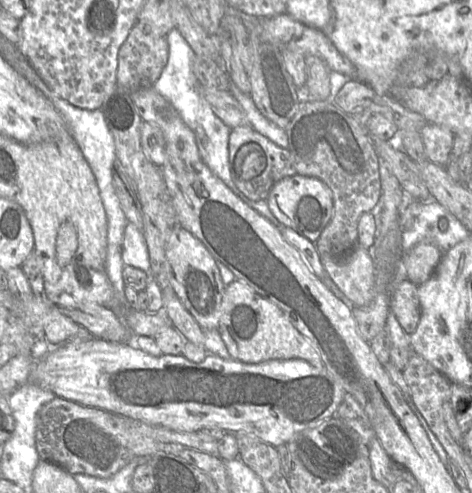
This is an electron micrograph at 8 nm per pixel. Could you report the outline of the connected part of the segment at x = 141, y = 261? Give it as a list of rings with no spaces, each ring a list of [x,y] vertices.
[[[130,223],[124,230],[121,258],[124,267],[131,266],[141,269],[147,275],[150,275],[151,263],[144,234]]]

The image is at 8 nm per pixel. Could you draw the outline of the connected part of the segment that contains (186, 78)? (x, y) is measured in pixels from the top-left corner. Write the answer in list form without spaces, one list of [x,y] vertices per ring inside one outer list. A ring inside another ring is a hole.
[[[177,29],[170,30],[166,34],[166,39],[169,47],[168,60],[160,77],[152,85],[153,88],[173,105],[183,122],[194,132],[201,159],[209,169],[251,208],[270,220],[273,224],[282,224],[271,213],[267,201],[251,201],[235,186],[229,167],[228,150],[229,136],[232,129],[225,125],[214,113],[211,105],[204,98],[193,71],[195,53],[187,41]]]

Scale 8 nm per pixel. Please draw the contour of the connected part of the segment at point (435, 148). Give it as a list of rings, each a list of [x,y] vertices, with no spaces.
[[[431,122],[426,123],[420,132],[428,160],[446,167],[454,144],[454,133]]]

